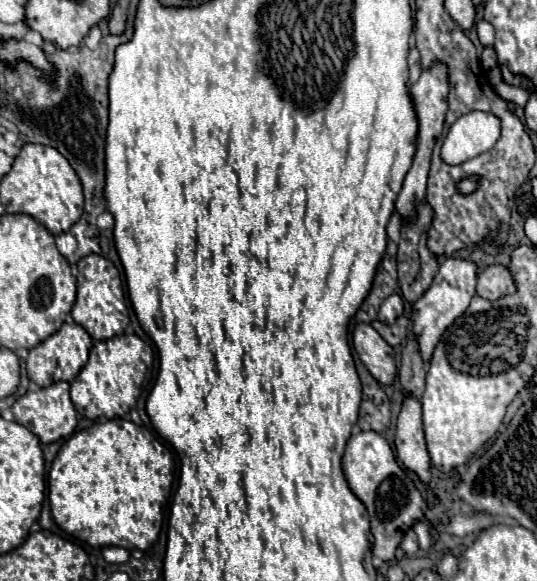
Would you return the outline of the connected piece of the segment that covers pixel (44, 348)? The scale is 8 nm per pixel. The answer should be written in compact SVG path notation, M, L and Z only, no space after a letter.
M64 323L54 335L50 335L46 341L30 349L30 355L26 359L26 371L28 377L38 385L38 387L48 387L56 381L72 381L88 361L88 351L92 347L90 335L76 323Z

